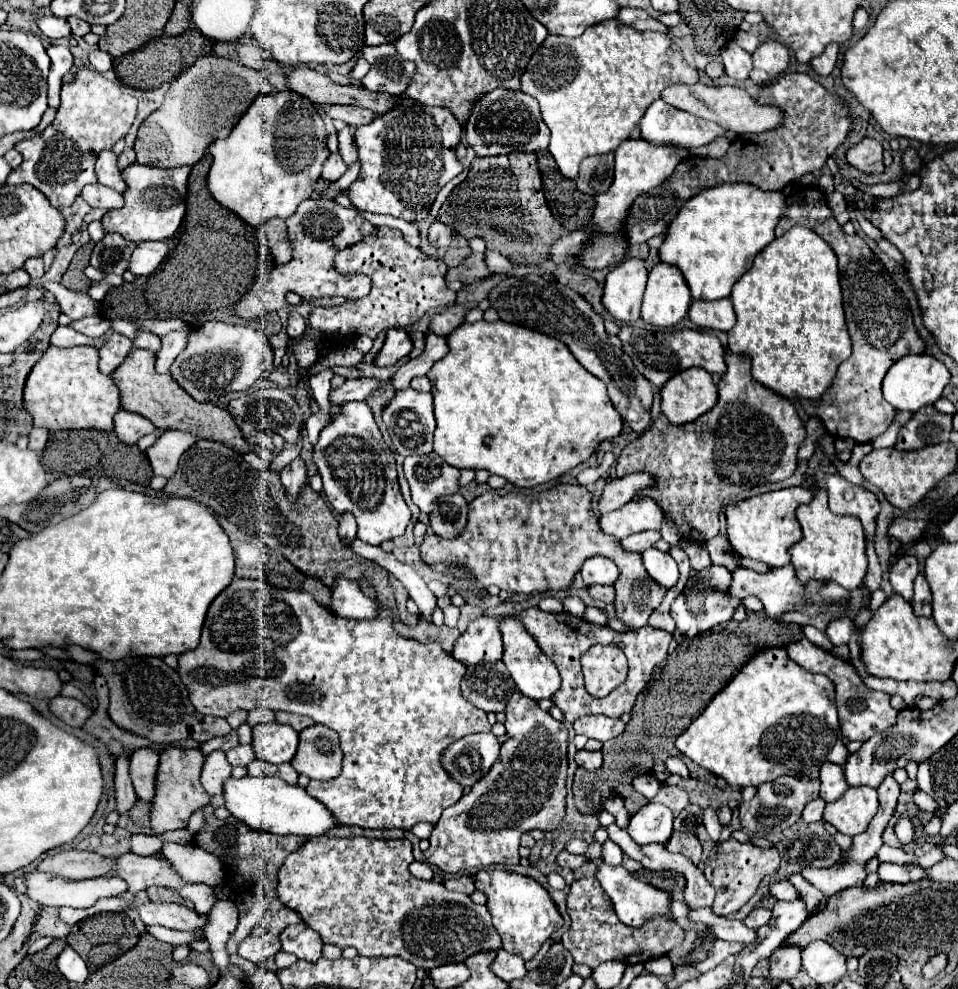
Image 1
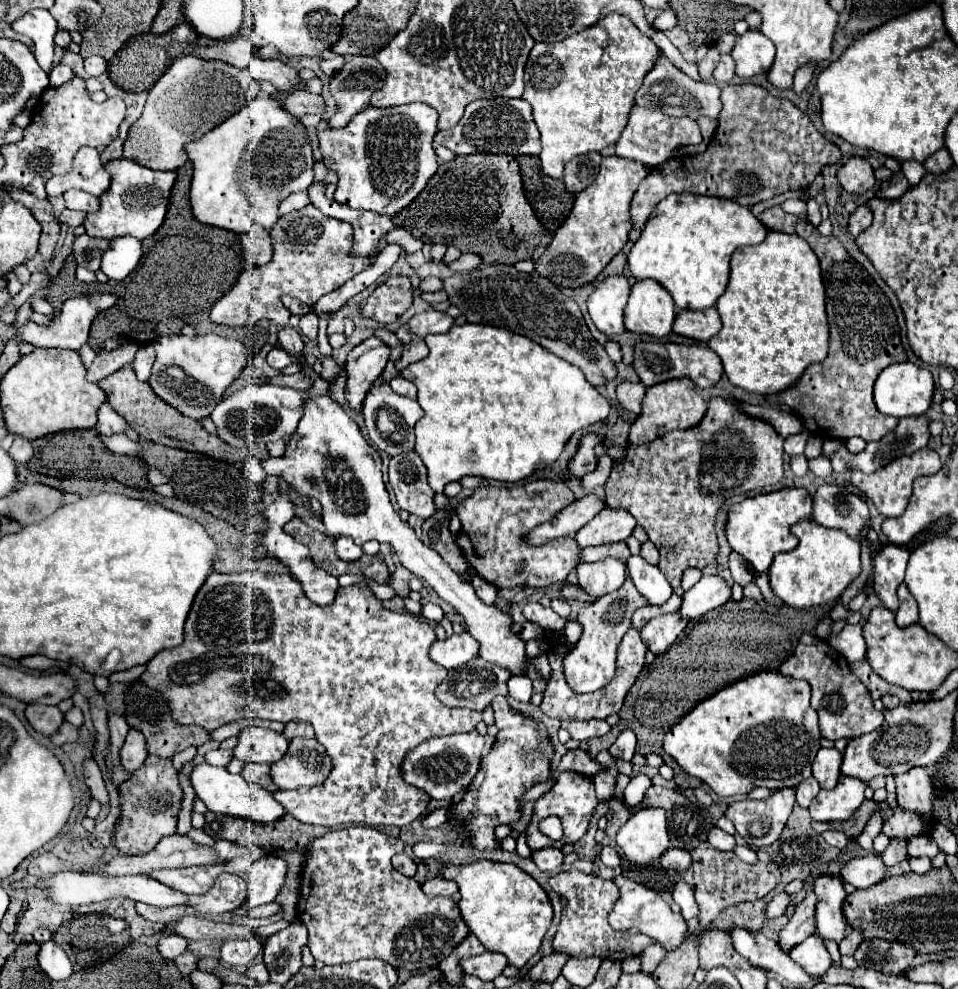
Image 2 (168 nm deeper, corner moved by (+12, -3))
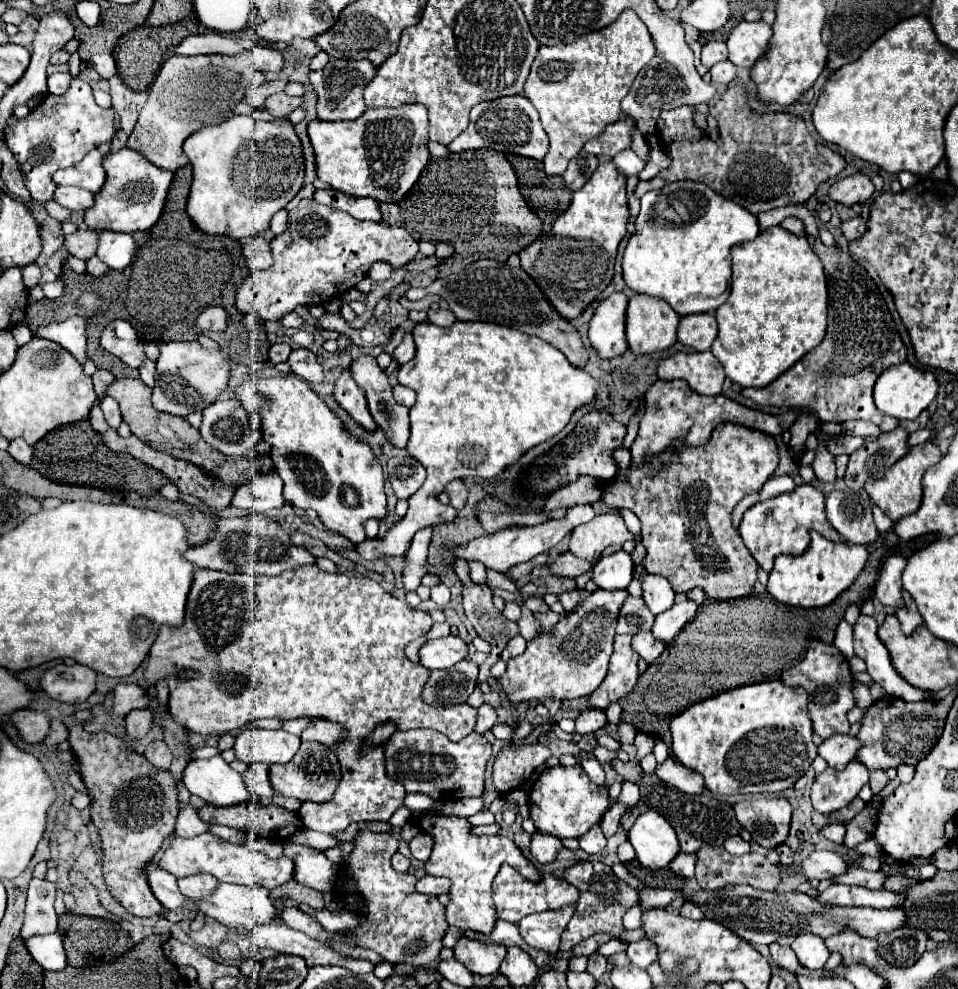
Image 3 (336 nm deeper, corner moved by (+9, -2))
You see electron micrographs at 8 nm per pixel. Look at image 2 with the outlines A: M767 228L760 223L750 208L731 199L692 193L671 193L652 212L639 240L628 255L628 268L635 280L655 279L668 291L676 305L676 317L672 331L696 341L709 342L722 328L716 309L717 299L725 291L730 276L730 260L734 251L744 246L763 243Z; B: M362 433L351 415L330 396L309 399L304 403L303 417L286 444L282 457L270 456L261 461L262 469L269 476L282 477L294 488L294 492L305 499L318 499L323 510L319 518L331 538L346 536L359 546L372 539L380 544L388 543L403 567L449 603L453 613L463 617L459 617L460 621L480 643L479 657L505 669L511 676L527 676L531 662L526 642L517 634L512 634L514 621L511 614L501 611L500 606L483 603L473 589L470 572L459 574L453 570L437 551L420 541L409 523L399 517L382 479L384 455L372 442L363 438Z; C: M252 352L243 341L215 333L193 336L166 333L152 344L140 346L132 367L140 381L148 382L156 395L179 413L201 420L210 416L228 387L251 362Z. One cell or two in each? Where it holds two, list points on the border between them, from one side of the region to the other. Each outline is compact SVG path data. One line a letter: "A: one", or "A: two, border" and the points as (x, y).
A: two, border (715, 306), (713, 305), (706, 309), (686, 308), (677, 311)
B: one
C: two, border (153, 343), (155, 358), (147, 379), (148, 381)

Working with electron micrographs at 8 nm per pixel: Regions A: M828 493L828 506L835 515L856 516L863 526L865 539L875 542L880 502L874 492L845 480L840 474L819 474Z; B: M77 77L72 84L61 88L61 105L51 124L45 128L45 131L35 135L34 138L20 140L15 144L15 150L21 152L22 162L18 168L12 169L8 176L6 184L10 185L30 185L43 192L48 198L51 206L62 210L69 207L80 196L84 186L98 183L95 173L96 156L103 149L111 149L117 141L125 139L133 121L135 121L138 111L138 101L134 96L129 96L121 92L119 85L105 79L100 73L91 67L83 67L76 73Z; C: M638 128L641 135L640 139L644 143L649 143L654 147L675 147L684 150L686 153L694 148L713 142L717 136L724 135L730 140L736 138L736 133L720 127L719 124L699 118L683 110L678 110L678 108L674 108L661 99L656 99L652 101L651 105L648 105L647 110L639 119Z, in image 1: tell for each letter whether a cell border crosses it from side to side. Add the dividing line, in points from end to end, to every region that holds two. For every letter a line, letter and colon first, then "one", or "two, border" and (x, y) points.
A: one
B: one
C: one

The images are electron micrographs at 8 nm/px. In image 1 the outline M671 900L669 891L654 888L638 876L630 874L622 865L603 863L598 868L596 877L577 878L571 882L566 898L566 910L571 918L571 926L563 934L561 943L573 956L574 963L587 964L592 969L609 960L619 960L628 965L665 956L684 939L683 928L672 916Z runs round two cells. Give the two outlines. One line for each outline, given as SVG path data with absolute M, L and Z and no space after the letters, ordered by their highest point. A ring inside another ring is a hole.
M601 864L596 873L596 878L600 880L603 890L611 899L612 907L616 916L627 927L644 928L651 919L668 919L674 921L672 916L671 900L669 891L654 888L649 883L645 883L638 876L630 874L622 865Z
M596 877L573 879L566 898L566 910L571 926L563 934L561 943L573 956L574 963L587 964L592 969L609 960L619 960L626 965L644 963L665 956L684 939L683 928L676 921L668 919L651 919L644 928L625 926L616 916L611 899Z

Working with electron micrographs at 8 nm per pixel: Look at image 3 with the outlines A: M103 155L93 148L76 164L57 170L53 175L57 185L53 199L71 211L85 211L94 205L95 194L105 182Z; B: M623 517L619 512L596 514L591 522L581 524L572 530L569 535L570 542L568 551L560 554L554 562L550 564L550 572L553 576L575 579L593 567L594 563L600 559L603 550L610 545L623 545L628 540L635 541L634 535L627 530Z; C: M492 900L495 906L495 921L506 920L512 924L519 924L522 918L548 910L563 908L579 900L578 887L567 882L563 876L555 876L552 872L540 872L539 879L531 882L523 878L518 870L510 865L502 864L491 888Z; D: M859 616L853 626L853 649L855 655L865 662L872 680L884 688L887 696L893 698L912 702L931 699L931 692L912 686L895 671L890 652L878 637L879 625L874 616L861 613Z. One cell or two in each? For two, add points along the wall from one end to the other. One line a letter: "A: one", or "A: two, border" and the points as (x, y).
A: two, border (57, 185), (76, 185), (94, 194)
B: two, border (568, 551), (581, 558), (593, 564)
C: one
D: one

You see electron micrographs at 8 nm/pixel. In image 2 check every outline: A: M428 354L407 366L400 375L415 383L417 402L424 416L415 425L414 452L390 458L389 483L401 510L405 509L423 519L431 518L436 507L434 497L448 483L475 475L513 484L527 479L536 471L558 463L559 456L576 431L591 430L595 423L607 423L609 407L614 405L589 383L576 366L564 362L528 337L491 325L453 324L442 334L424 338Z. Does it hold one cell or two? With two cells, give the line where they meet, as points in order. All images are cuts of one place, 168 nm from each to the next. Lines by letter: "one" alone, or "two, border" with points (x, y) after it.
A: two, border (413, 452), (420, 458), (427, 469), (427, 482), (435, 494)

